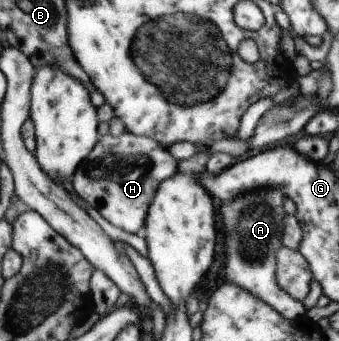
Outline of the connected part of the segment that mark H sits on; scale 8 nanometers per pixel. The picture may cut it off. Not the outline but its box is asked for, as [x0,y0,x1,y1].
[70,130,178,234]

